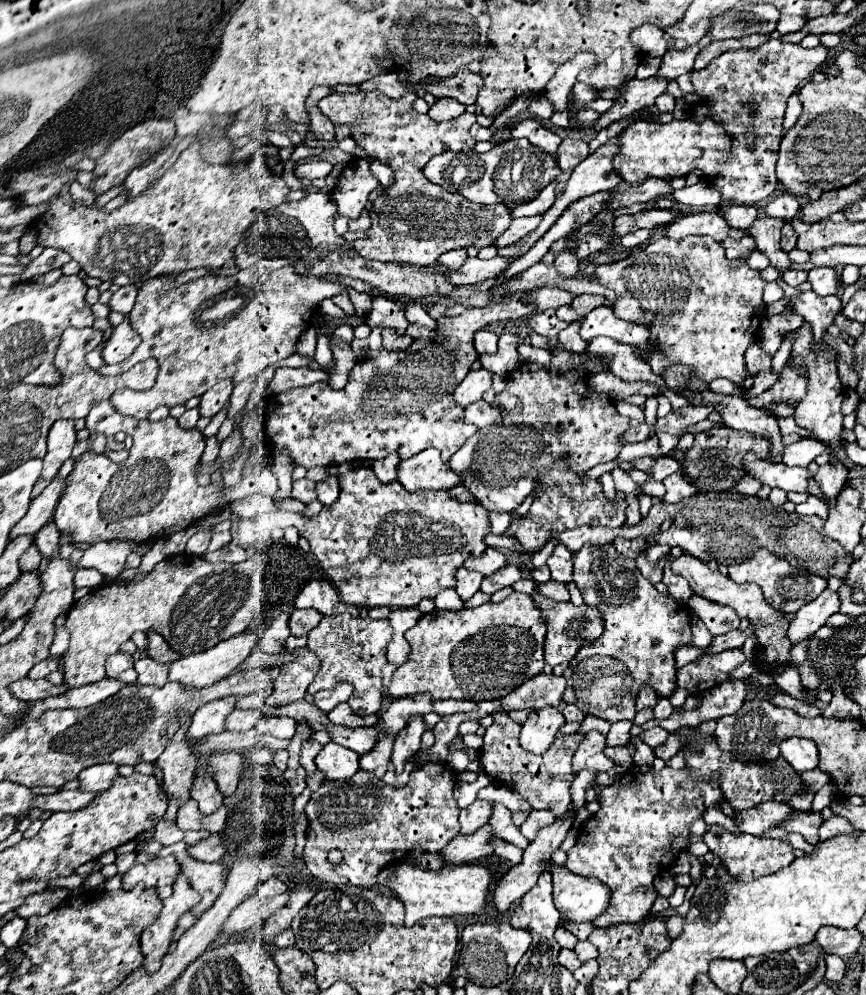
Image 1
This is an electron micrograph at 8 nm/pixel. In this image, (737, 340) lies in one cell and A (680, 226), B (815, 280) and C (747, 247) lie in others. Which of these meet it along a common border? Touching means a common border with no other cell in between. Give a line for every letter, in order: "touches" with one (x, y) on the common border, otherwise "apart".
A: touches (692, 234)
B: apart
C: touches (727, 257)

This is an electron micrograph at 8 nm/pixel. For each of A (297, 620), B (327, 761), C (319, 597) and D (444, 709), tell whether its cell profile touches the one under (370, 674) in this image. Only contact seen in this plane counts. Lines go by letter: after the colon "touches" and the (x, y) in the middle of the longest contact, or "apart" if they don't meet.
A: touches (314, 626)
B: apart
C: touches (340, 614)
D: apart

